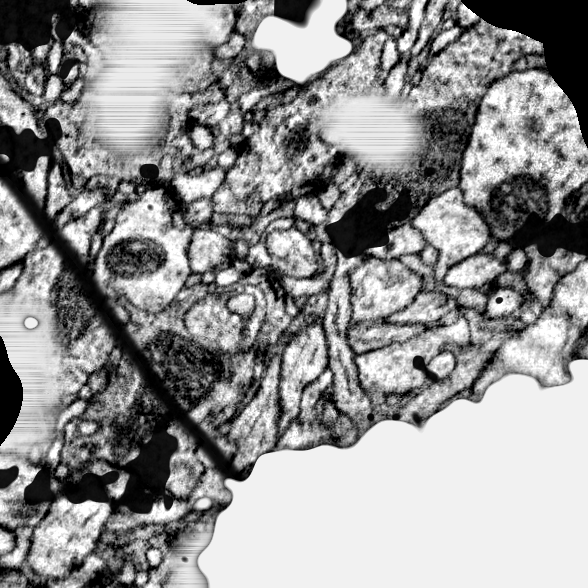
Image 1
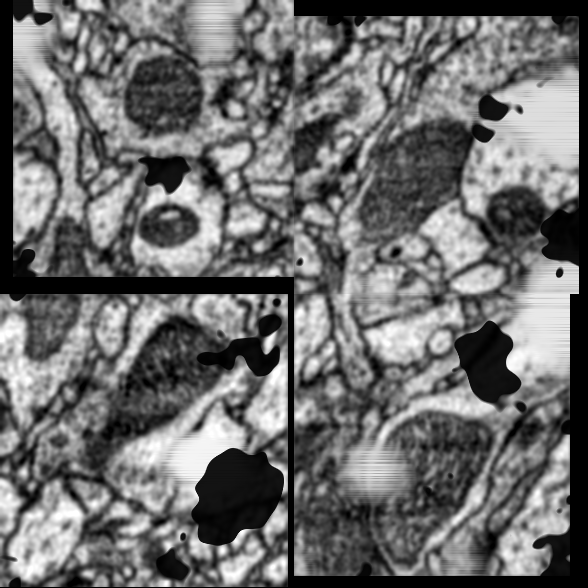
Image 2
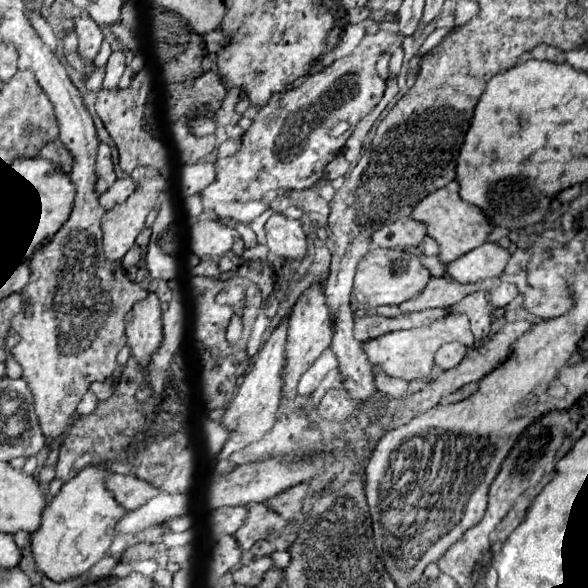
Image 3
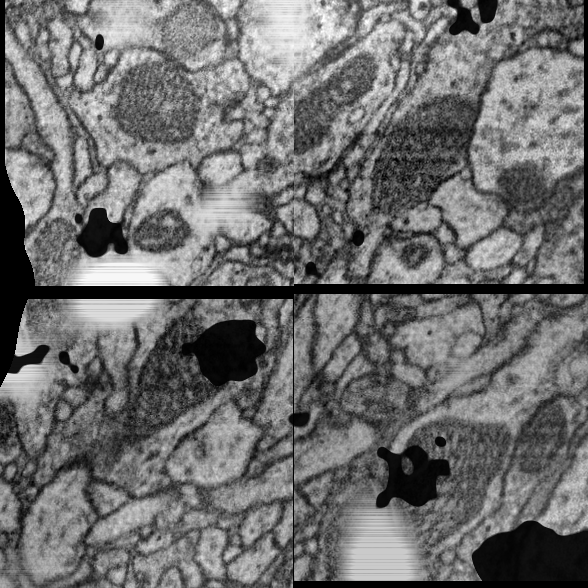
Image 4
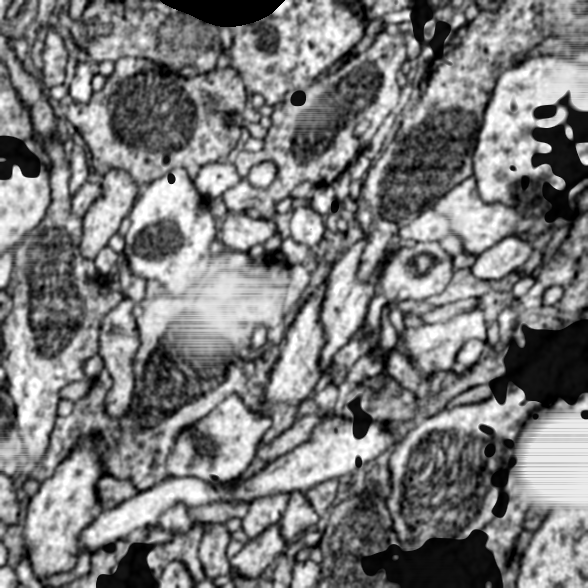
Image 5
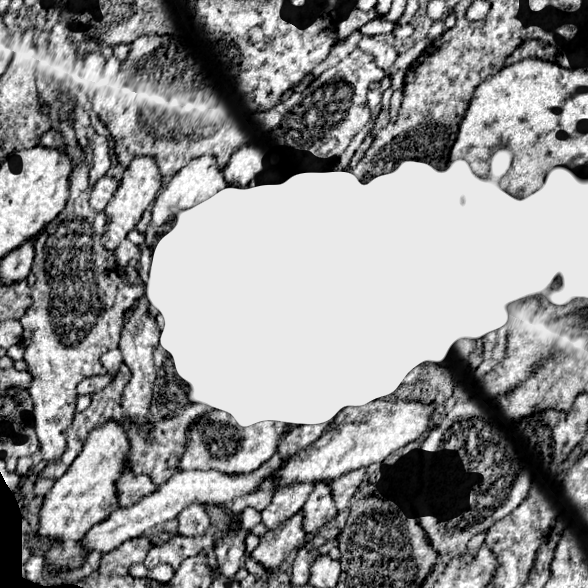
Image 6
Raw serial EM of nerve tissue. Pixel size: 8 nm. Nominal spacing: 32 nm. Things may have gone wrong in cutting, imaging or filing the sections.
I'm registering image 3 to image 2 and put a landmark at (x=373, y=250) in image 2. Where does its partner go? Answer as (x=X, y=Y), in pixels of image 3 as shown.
(x=363, y=237)

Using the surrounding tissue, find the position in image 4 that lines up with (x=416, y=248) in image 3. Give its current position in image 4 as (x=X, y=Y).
(x=429, y=236)

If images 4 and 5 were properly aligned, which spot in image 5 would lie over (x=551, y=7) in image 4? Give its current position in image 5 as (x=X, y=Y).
(x=555, y=17)

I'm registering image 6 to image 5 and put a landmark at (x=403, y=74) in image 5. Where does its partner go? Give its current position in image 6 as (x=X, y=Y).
(x=374, y=88)

